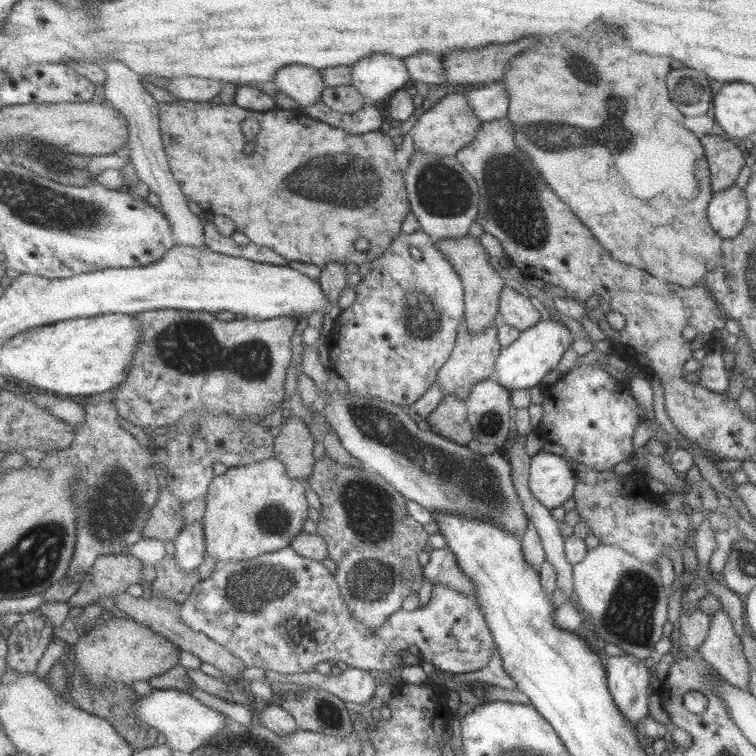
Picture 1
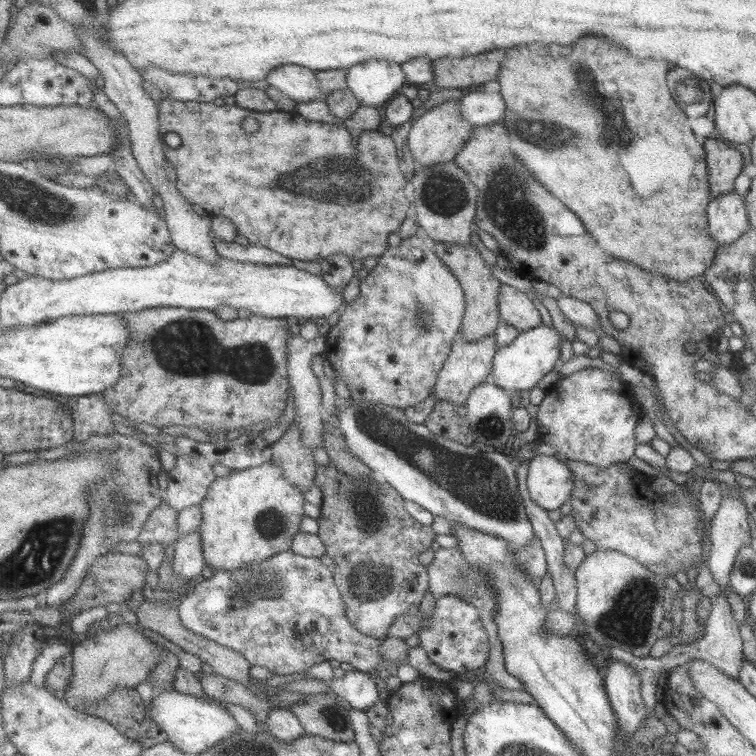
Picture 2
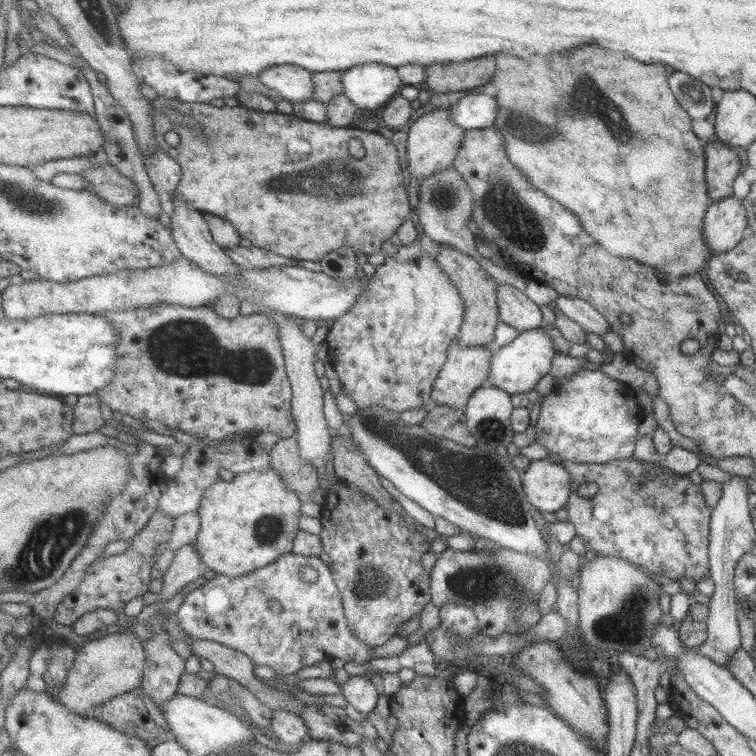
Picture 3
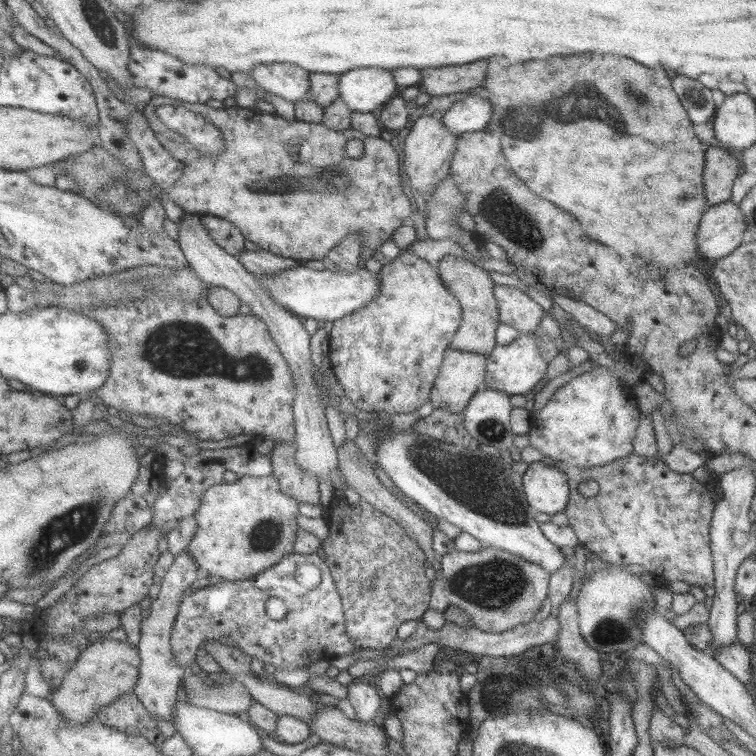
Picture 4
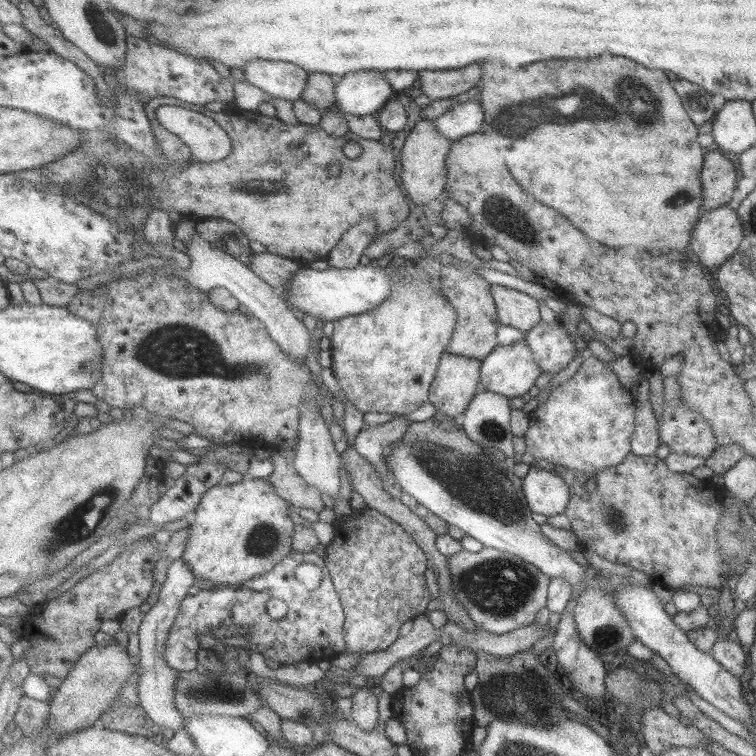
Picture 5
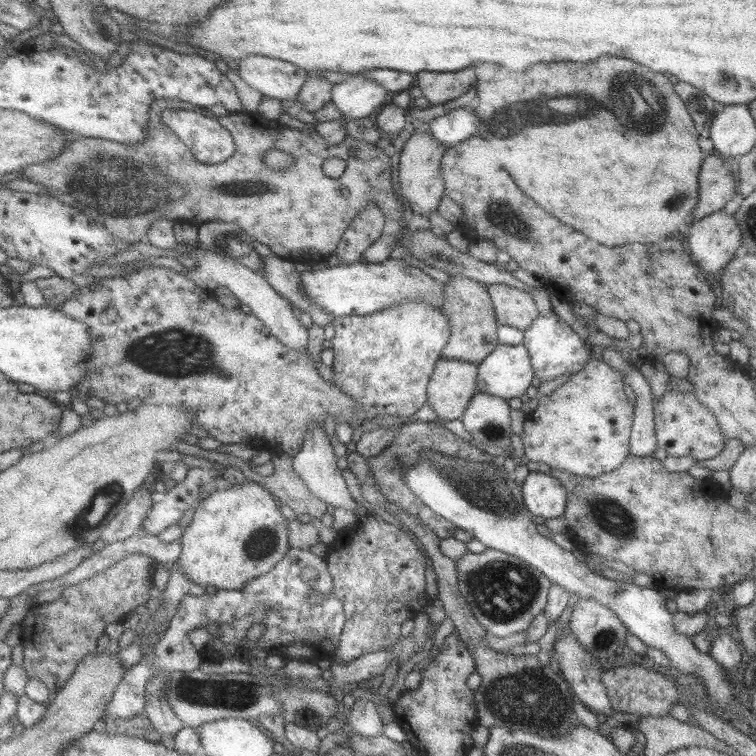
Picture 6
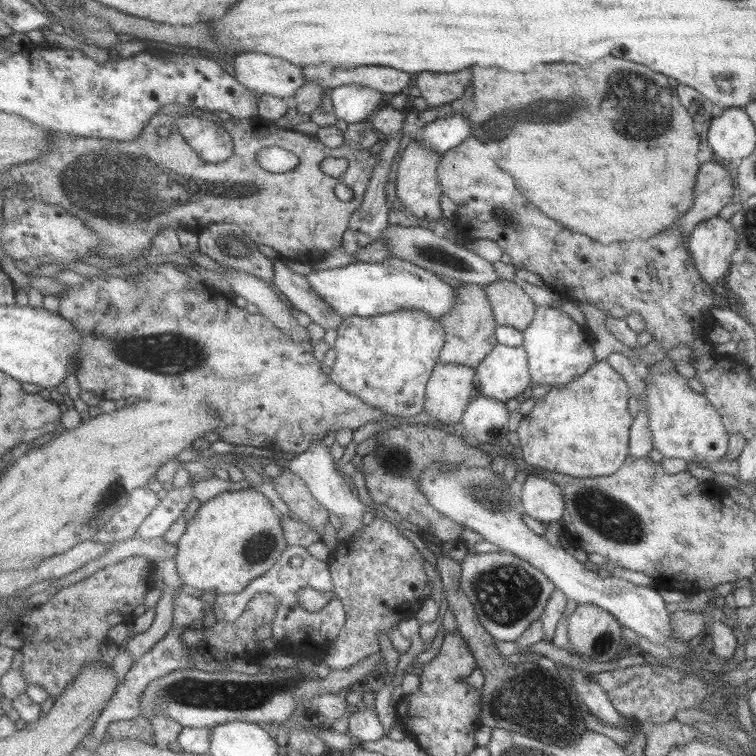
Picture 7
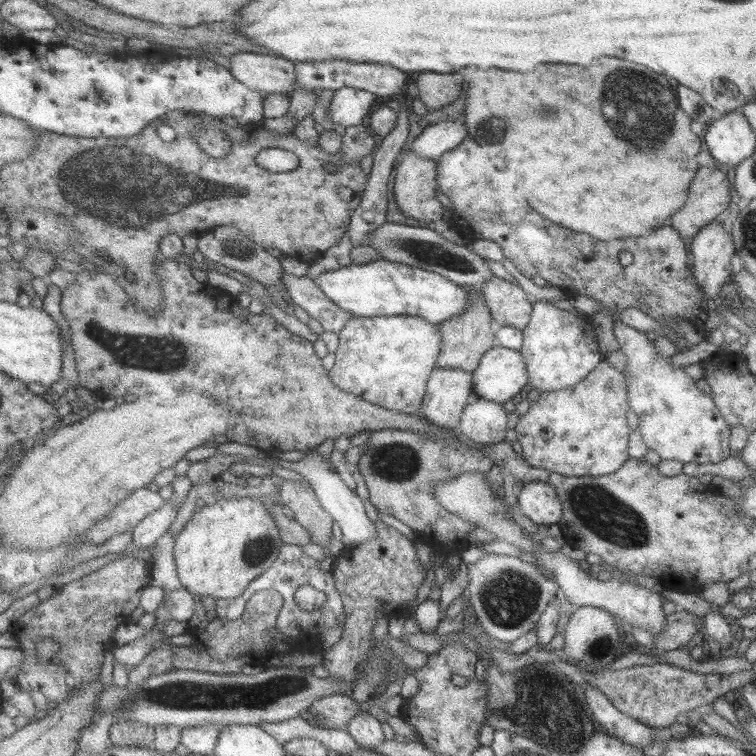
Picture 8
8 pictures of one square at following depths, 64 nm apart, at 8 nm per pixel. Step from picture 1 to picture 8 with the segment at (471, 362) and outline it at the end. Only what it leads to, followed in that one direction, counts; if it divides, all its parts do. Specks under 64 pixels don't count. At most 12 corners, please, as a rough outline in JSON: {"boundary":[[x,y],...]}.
{"boundary":[[436,367],[421,412],[459,430],[474,372]]}

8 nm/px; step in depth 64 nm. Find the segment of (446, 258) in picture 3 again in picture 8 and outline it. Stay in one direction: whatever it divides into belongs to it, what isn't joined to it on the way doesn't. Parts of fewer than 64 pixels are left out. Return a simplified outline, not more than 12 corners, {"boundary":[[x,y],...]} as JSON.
{"boundary":[[469,292],[465,312],[438,327],[437,367],[475,372],[493,346],[488,306]]}

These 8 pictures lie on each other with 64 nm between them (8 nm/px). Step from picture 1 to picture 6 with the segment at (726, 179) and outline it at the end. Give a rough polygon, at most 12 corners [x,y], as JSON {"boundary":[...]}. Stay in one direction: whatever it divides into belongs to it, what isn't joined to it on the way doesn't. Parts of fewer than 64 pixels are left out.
{"boundary":[[702,157],[692,222],[723,209],[735,194],[730,167]]}

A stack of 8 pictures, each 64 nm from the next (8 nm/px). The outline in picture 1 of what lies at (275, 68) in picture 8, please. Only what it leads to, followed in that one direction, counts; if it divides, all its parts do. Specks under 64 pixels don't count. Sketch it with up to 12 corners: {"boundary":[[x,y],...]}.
{"boundary":[[283,67],[274,82],[301,108],[315,106],[328,86],[321,70]]}

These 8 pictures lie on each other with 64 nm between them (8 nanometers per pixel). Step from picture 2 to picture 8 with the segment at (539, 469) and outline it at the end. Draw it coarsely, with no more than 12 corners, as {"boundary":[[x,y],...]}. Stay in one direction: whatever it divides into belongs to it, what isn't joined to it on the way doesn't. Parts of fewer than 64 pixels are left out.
{"boundary":[[546,482],[523,483],[517,500],[541,530],[559,524],[562,504]]}

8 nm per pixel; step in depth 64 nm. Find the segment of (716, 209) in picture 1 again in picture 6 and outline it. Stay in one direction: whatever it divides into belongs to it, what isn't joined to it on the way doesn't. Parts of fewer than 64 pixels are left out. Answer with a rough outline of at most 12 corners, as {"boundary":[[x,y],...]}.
{"boundary":[[723,209],[693,220],[689,255],[705,274],[722,271],[741,244]]}

